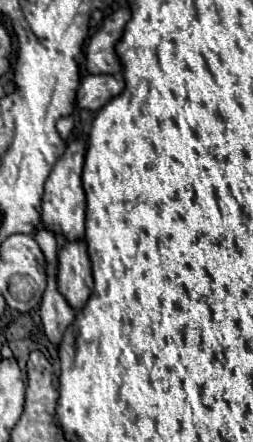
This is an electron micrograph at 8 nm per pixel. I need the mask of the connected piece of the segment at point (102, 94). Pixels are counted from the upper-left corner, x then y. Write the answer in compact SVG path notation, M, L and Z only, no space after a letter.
M87 75L77 89L77 105L81 109L97 111L111 97L117 97L123 91L125 83L115 75Z

